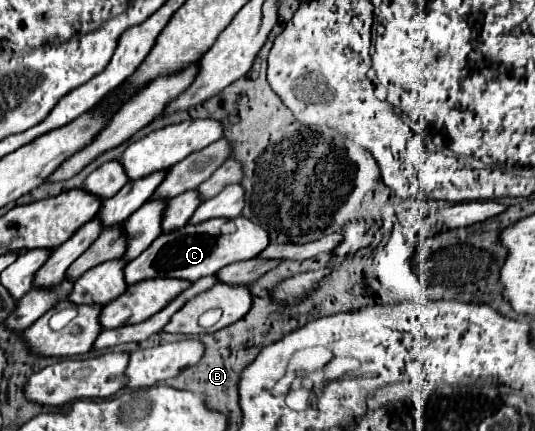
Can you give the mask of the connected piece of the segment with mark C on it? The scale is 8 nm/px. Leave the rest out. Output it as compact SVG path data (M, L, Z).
M244 216L212 218L200 224L186 224L178 230L160 234L138 258L130 260L130 264L126 264L126 282L136 284L140 280L158 276L184 278L196 282L198 278L216 274L220 268L232 262L256 258L268 244L268 232Z

